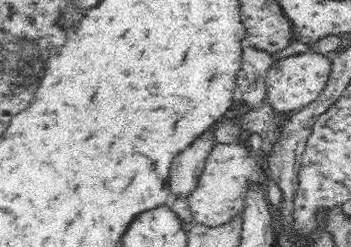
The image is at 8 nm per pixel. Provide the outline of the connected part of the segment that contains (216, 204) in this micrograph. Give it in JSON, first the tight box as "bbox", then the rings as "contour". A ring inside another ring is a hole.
{"bbox":[186,141,261,227],"contour":[[[245,141],[216,144],[198,183],[186,195],[193,223],[206,227],[228,225],[241,213],[246,184],[249,180],[256,179],[260,173],[261,170],[254,160],[254,153],[248,149]]]}

